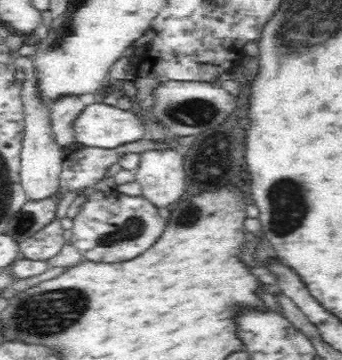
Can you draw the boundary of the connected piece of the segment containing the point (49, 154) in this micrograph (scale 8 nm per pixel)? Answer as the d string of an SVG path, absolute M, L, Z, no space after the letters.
M29 78L21 85L23 89L24 124L22 131L20 157L20 187L24 191L26 201L59 201L62 193L58 189L58 175L65 151L55 146L54 139L49 125L49 109L41 106L35 100L35 91L32 88L32 81Z

